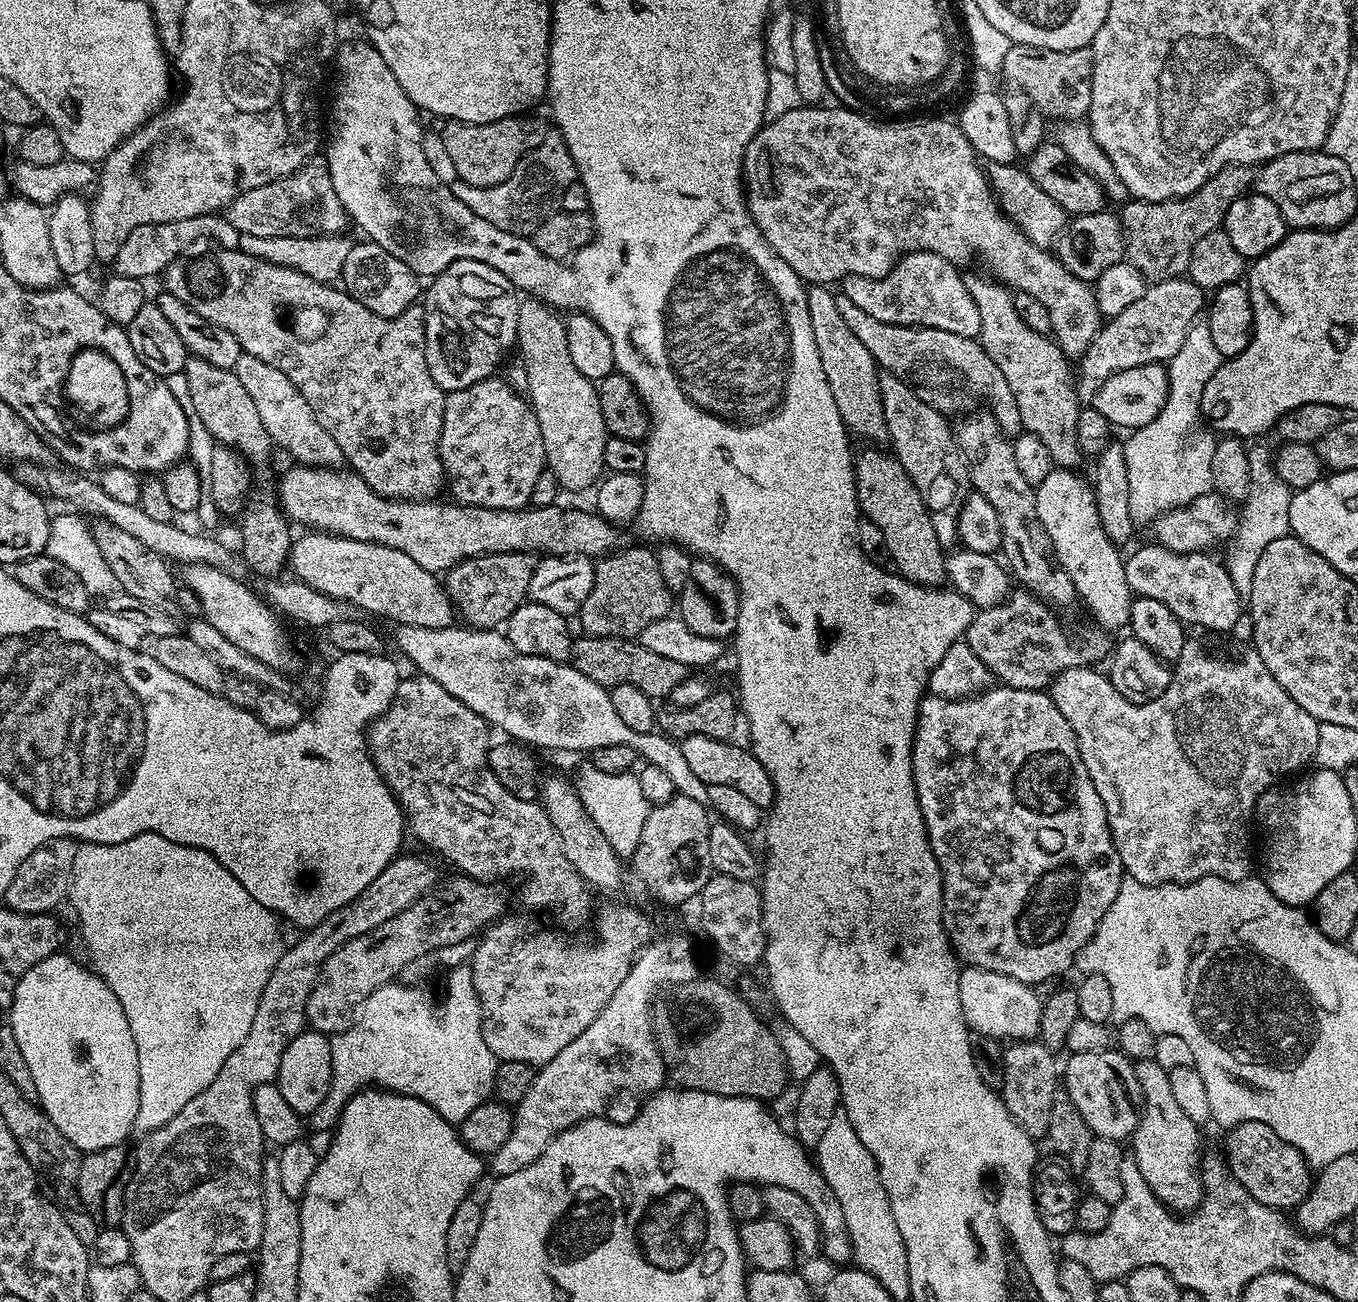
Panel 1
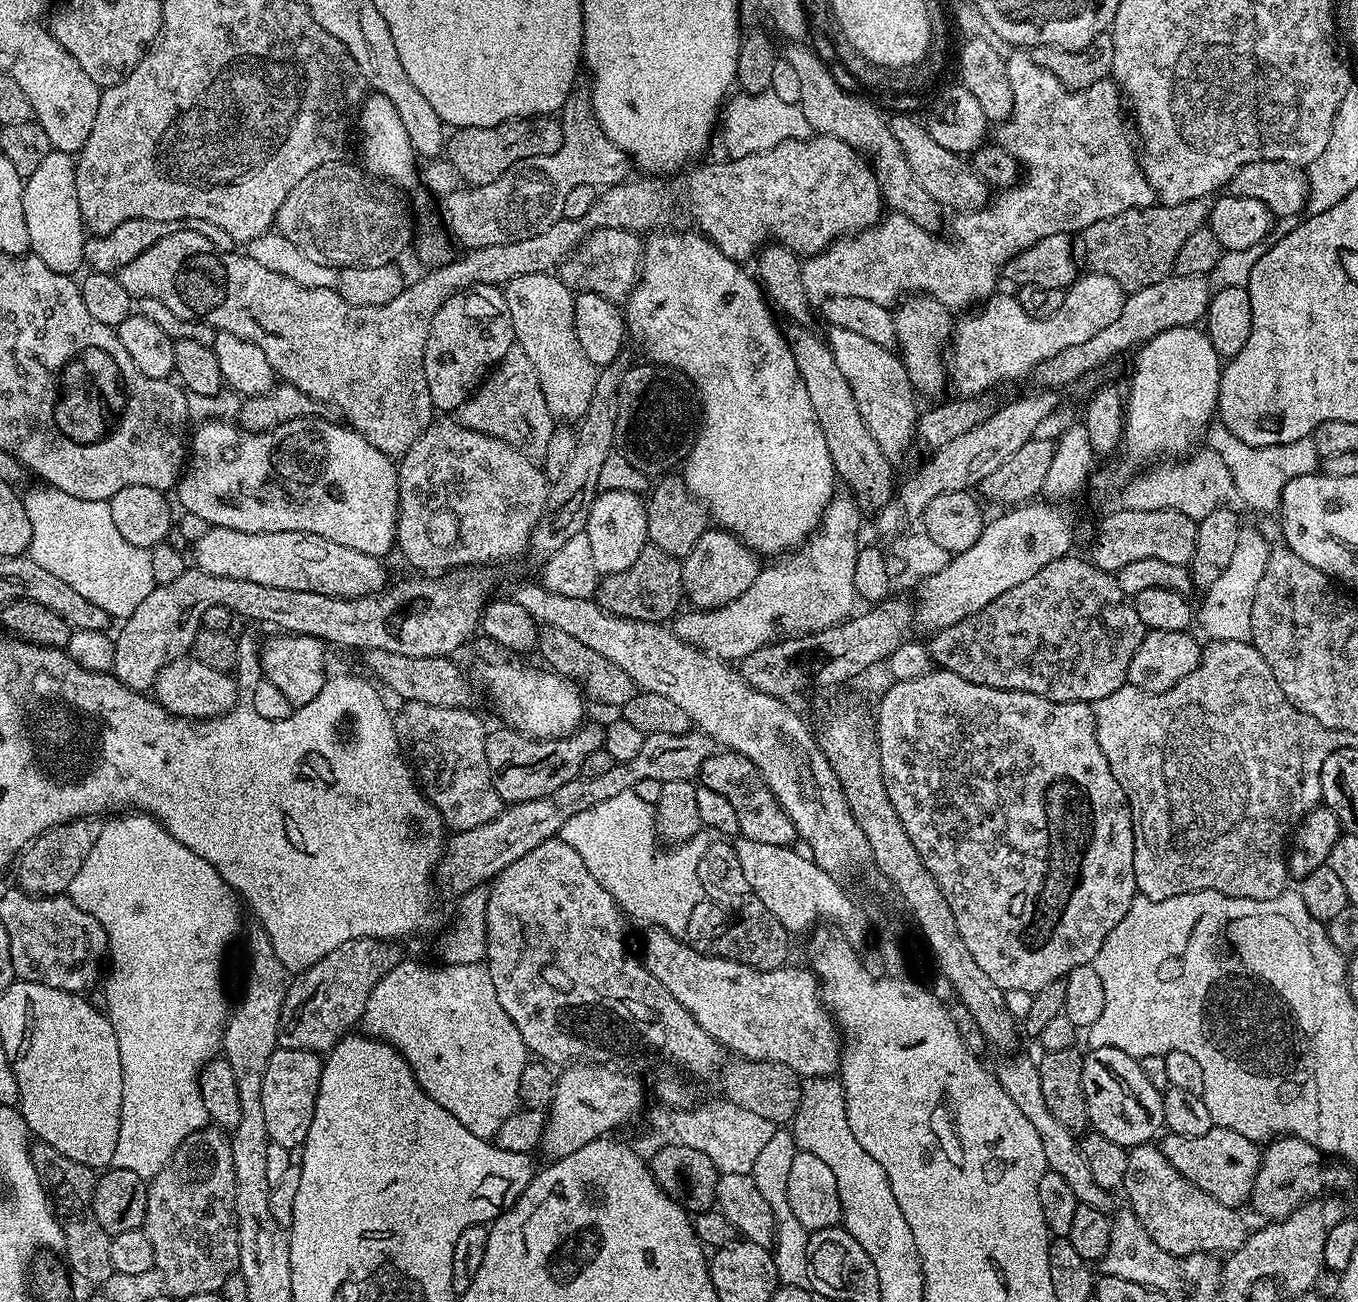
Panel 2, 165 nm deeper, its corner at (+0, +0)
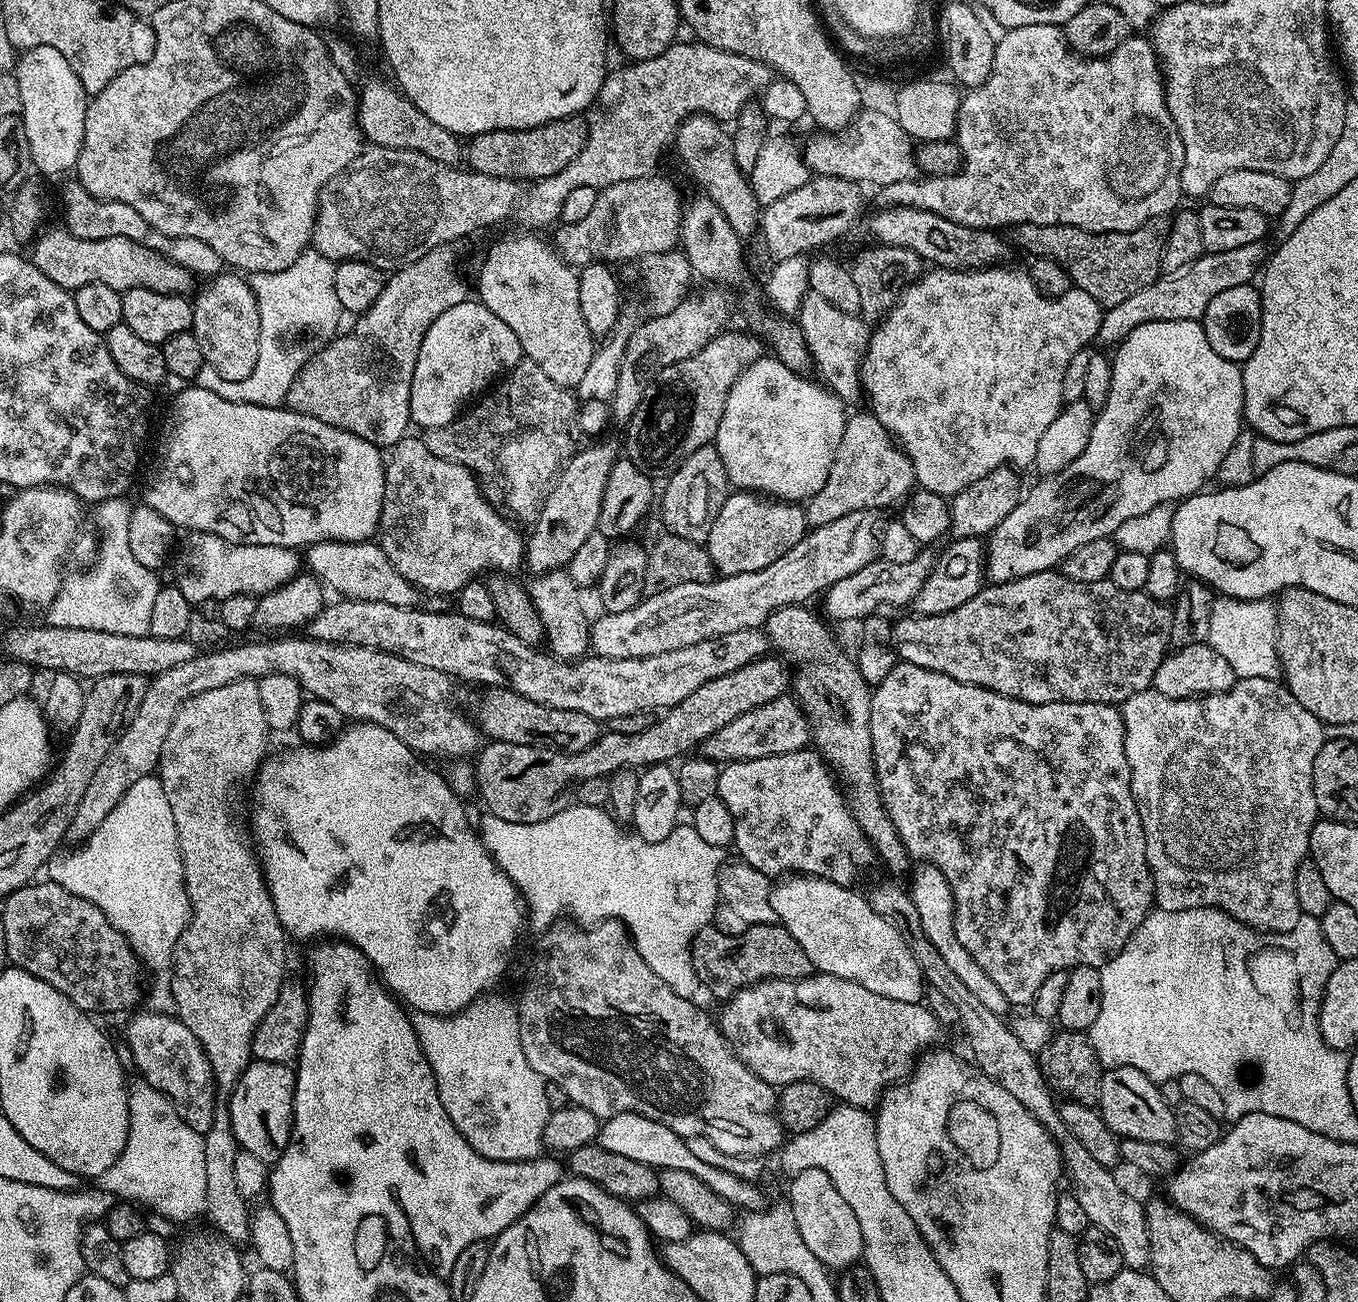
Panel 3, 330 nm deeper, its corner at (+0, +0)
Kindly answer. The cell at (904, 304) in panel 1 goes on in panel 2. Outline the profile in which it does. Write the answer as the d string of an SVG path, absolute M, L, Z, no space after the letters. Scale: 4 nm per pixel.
M1031 51L1009 52L1012 53L1007 53L1006 59L1013 91L1013 110L1008 120L995 129L994 140L1014 154L1022 169L1020 183L997 191L988 203L978 208L961 211L957 215L960 217L952 224L952 232L956 235L953 244L939 240L939 235L927 232L900 212L885 215L871 228L833 240L828 247L807 257L800 265L802 286L806 286L809 304L820 306L828 296L838 296L866 298L870 302L892 306L905 294L923 294L933 296L950 310L967 309L993 295L991 284L996 280L996 272L998 276L998 270L1024 248L1034 246L1034 242L1042 242L1042 238L1063 232L1080 234L1094 226L1094 222L1102 222L1126 210L1150 208L1157 203L1158 197L1144 173L1133 133L1130 128L1128 133L1124 125L1126 104L1119 84L1109 78L1094 82L1094 86L1068 88L1058 82L1054 74L1038 66Z

